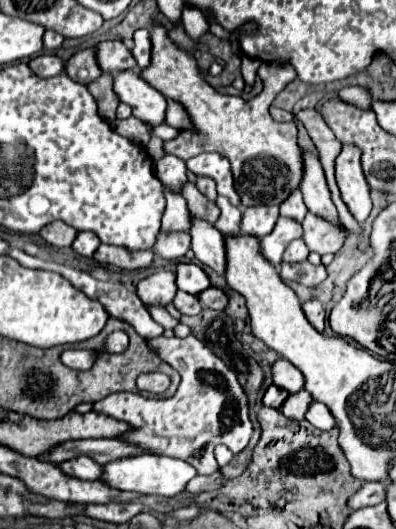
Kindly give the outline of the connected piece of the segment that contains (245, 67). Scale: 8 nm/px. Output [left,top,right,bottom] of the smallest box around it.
[241,56,261,86]

